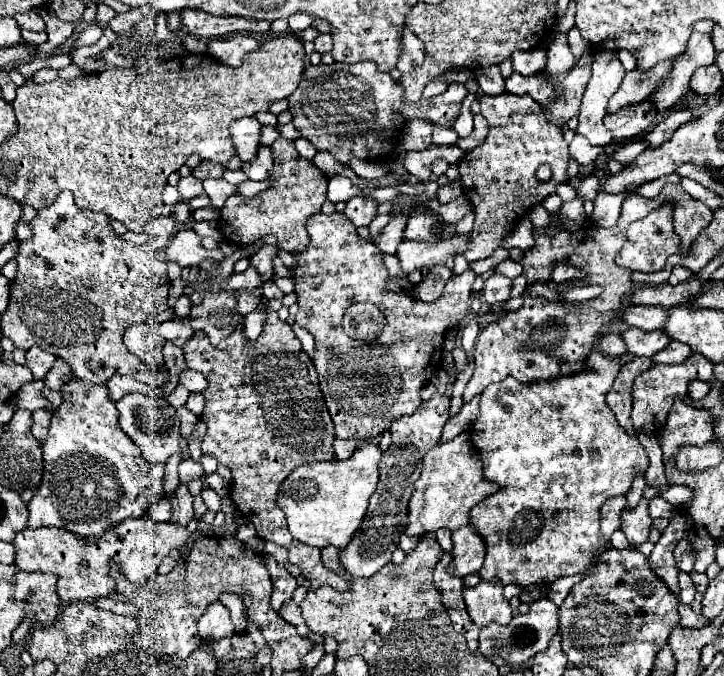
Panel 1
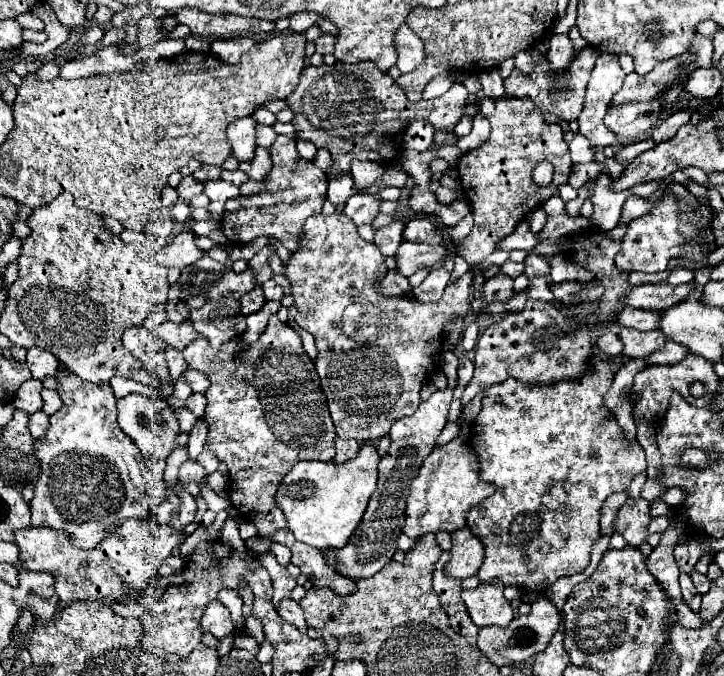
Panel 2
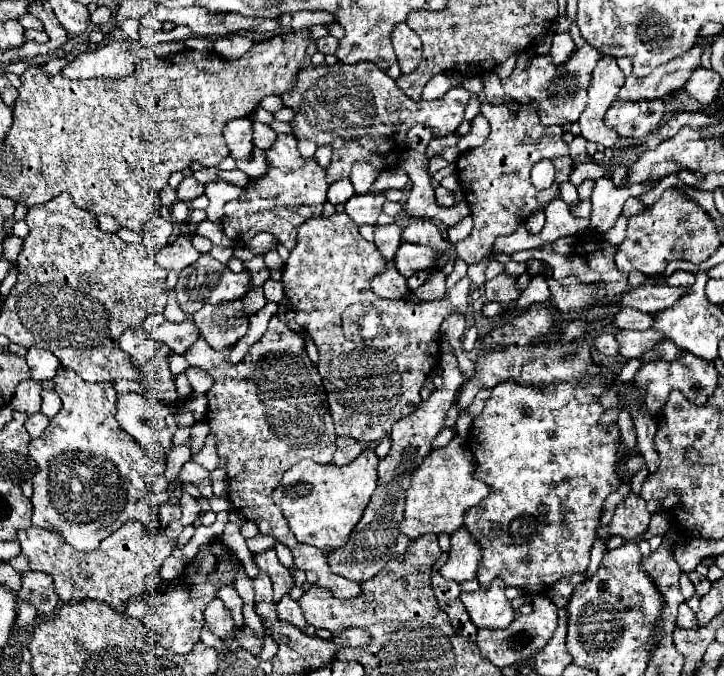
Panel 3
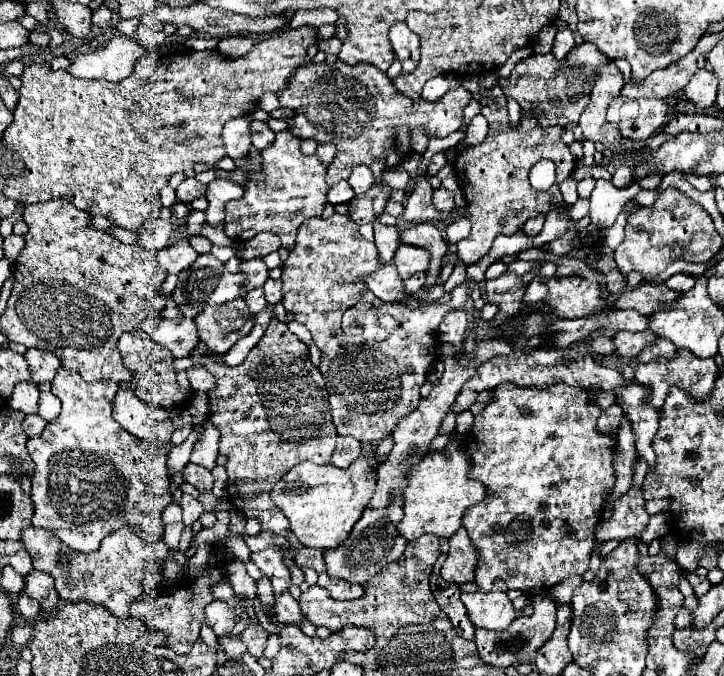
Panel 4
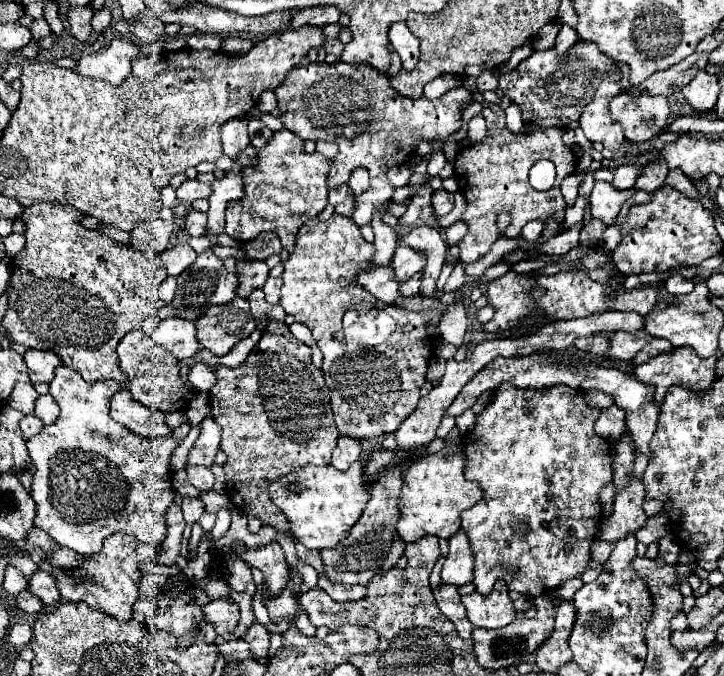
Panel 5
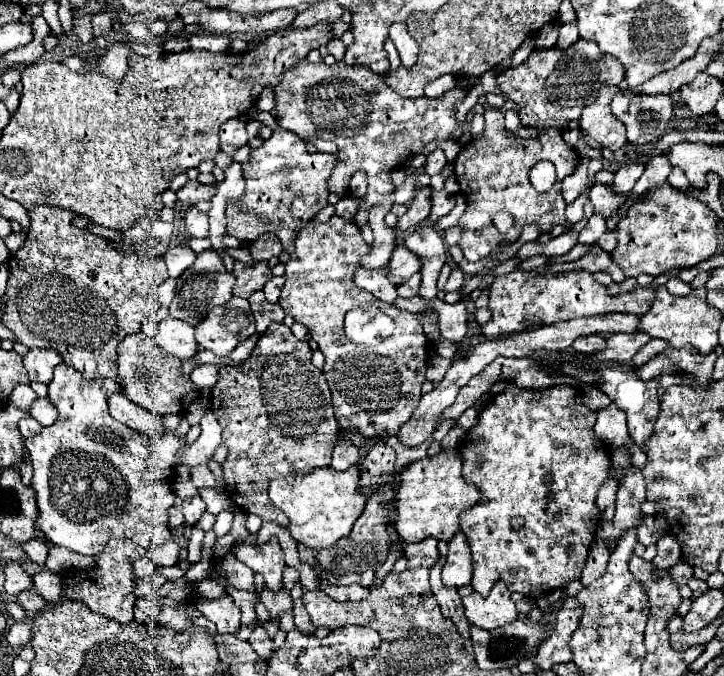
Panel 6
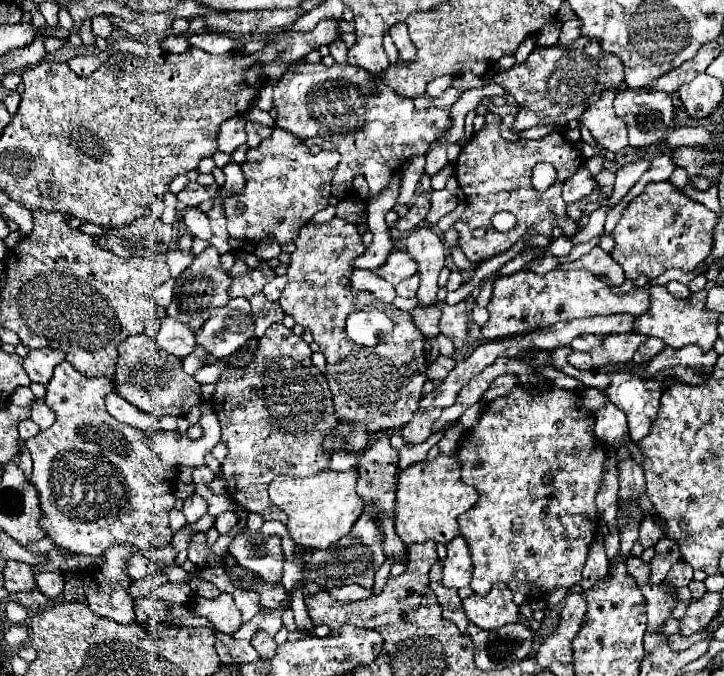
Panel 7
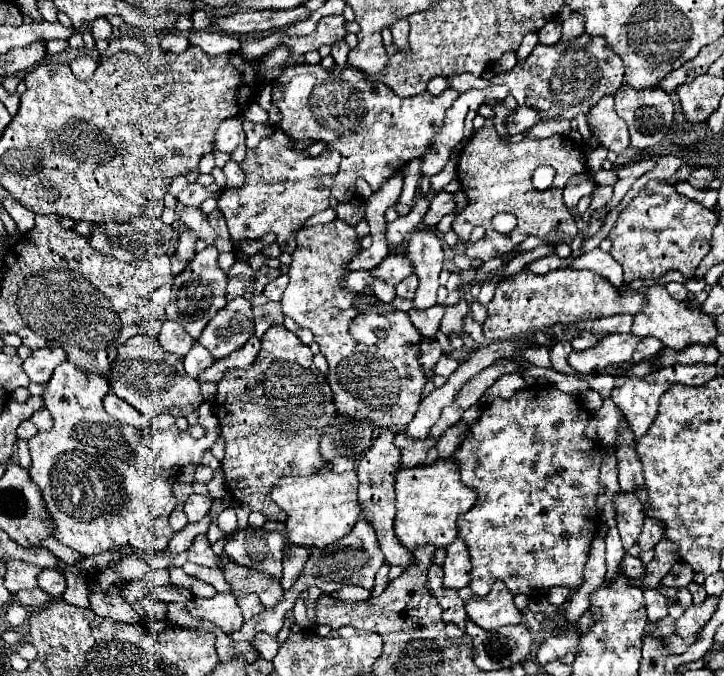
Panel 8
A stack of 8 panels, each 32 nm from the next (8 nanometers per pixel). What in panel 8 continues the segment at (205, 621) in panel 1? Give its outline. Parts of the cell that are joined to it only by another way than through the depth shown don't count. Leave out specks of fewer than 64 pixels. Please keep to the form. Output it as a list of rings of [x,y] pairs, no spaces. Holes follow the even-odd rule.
[[[216,594],[214,598],[192,598],[188,602],[188,610],[194,618],[204,618],[218,626],[222,632],[230,634],[234,630],[240,630],[242,626],[242,612],[236,604],[236,598],[228,594]]]

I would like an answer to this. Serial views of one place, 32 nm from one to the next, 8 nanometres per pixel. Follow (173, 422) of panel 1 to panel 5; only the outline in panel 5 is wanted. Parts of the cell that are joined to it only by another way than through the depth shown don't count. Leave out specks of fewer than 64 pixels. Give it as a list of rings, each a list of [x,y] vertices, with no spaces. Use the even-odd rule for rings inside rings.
[[[126,388],[112,396],[110,416],[140,438],[166,438],[172,434],[172,428],[166,424],[168,414],[132,400],[132,394]]]

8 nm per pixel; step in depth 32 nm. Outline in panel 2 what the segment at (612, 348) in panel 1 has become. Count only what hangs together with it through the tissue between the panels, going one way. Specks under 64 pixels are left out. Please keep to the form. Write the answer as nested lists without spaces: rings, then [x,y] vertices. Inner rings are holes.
[[[612,332],[602,334],[596,344],[598,344],[598,348],[600,348],[604,354],[608,354],[608,356],[620,356],[622,350],[624,350],[622,340],[620,340],[616,334],[612,334]]]

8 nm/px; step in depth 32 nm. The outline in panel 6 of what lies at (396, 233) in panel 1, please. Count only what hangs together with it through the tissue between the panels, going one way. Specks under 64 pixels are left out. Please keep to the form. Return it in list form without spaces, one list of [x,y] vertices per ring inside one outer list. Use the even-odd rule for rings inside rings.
[[[384,200],[382,204],[374,206],[370,212],[370,222],[368,226],[374,230],[374,244],[372,252],[364,258],[364,268],[382,268],[390,262],[390,256],[396,248],[396,236],[394,228],[384,224],[384,214],[386,208],[390,208],[390,200]]]

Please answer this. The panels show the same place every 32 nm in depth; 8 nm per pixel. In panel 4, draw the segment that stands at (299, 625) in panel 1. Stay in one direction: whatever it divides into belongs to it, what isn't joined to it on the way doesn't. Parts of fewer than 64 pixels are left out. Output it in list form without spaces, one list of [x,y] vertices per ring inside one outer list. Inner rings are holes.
[[[286,592],[284,596],[280,596],[280,600],[274,600],[274,612],[276,612],[276,620],[282,624],[294,624],[294,626],[302,626],[304,614],[298,606],[298,602]]]

